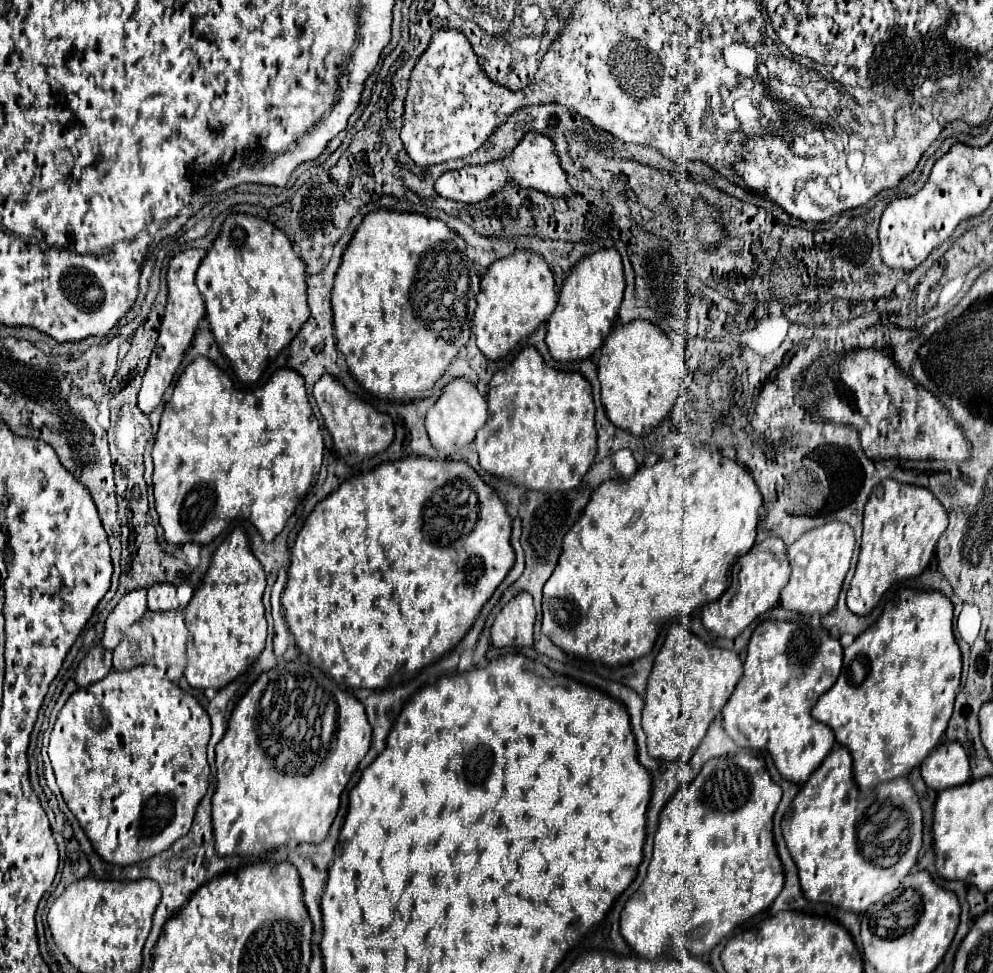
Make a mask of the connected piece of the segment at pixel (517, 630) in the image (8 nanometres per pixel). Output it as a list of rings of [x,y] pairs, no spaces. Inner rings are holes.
[[[518,593],[496,615],[492,625],[492,645],[502,647],[528,647],[534,643],[536,609],[528,593]]]

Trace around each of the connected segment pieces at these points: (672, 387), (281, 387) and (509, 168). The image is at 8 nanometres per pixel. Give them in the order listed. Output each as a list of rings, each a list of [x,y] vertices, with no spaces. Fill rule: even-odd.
[[[636,319],[626,325],[616,325],[614,331],[608,335],[608,341],[600,349],[598,379],[602,385],[602,403],[606,407],[606,415],[616,427],[630,431],[634,435],[650,433],[666,419],[666,415],[672,411],[678,397],[682,395],[684,377],[684,355],[680,351],[672,351],[672,341],[650,321]]]
[[[198,357],[180,375],[170,401],[166,401],[160,429],[154,437],[154,501],[168,543],[206,545],[220,535],[236,517],[248,519],[264,543],[270,543],[294,513],[298,501],[316,481],[322,467],[324,439],[314,417],[304,379],[294,369],[278,369],[272,379],[256,391],[238,391],[230,377],[208,357]]]
[[[536,131],[528,133],[506,159],[490,161],[484,165],[466,165],[458,171],[446,171],[444,175],[440,175],[436,179],[434,189],[444,199],[462,201],[462,203],[478,203],[478,201],[486,199],[488,195],[500,191],[504,187],[504,183],[510,179],[522,187],[538,189],[550,197],[570,197],[576,193],[576,189],[568,181],[566,171],[560,167],[560,159],[556,155],[554,141],[548,135],[536,133]]]

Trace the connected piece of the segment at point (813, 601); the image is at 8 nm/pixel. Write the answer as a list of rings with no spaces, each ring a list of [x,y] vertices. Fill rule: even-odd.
[[[832,521],[832,523],[826,523],[822,527],[816,527],[808,533],[804,533],[788,549],[792,577],[780,593],[780,605],[784,609],[800,613],[800,615],[830,613],[836,607],[844,577],[850,567],[852,553],[854,553],[854,533],[848,523]]]

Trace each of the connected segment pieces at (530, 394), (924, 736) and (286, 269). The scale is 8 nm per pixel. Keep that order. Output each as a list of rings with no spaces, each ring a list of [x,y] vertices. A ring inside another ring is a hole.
[[[524,347],[504,371],[498,371],[492,377],[488,387],[490,415],[474,439],[474,447],[480,455],[480,467],[490,475],[532,491],[552,493],[574,489],[588,473],[598,451],[590,383],[578,371],[568,373],[548,367],[534,347]]]
[[[898,591],[896,599],[884,607],[880,619],[844,649],[838,681],[812,709],[812,717],[828,725],[836,741],[850,751],[854,781],[864,791],[908,775],[942,741],[962,671],[962,653],[952,633],[952,609],[952,601],[938,591]]]
[[[230,215],[226,219],[220,235],[198,267],[196,285],[206,301],[206,315],[220,351],[230,359],[236,377],[246,383],[258,381],[266,365],[296,337],[300,327],[308,321],[306,265],[294,253],[286,233],[260,217]]]

